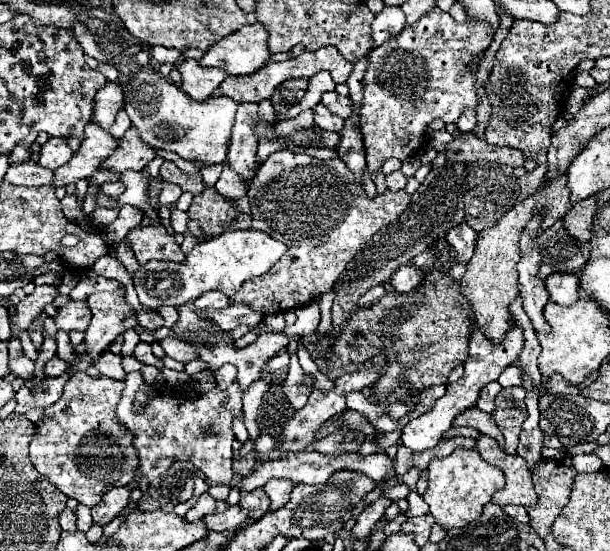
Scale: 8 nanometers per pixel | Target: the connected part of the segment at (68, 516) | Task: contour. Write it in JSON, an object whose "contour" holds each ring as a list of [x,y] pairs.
{"contour":[[[72,509],[62,511],[60,517],[58,517],[58,521],[60,521],[60,527],[62,527],[64,531],[74,531],[74,529],[76,529],[76,515],[72,513]]]}

